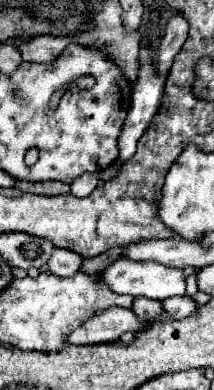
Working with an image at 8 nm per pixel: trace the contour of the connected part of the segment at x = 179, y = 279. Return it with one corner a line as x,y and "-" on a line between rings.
117,259
111,265
107,265
101,273
99,273
99,283
107,283
107,287
113,293
119,295
145,295
151,299
169,299
175,295
185,295
185,275
181,269
175,267
165,267
161,263
153,263
153,261
129,261
129,259

